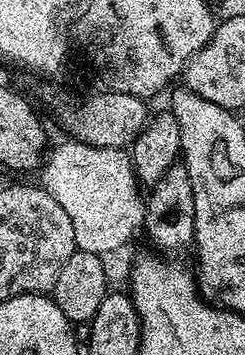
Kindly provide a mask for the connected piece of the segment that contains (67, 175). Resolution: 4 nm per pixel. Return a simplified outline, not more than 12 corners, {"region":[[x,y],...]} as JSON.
{"region":[[66,139],[39,182],[101,257],[146,220],[126,149]]}

